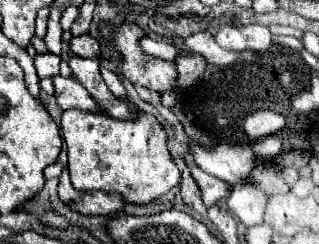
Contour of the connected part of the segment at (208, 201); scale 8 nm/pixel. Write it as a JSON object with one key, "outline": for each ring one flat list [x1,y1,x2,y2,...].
{"outline":[[186,160,186,164,188,164,188,168,190,168,190,174,192,174,194,182,196,182,198,188,200,188,202,202,204,202,206,206,214,206,218,200,222,200,222,198,226,198,226,196,230,194,230,184,228,184,228,182,224,182,224,180,220,180,220,178,216,178,216,176,206,174,206,172,204,172,198,164,194,164,192,160,190,160,190,162]]}

